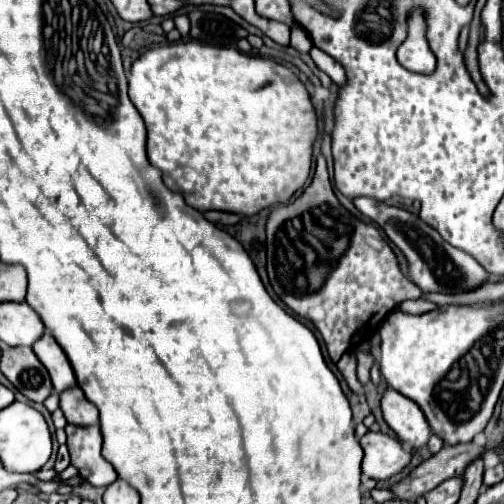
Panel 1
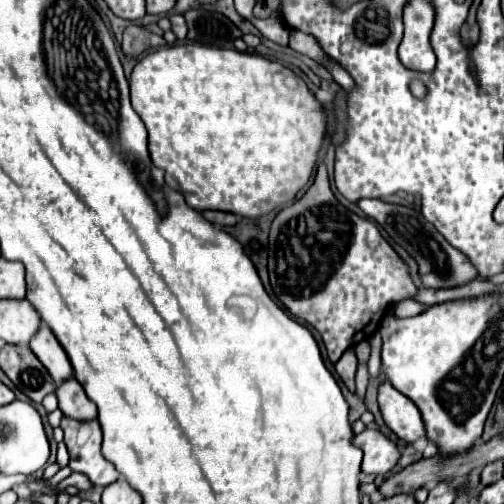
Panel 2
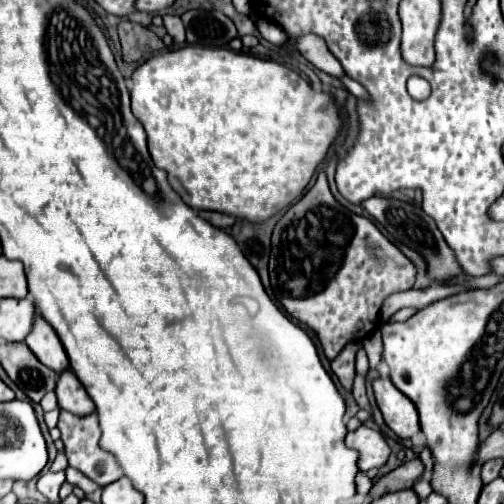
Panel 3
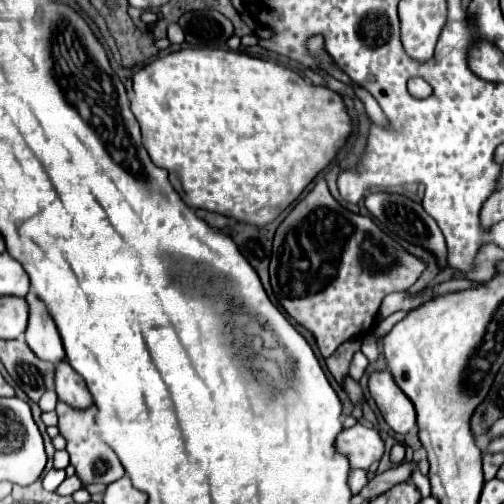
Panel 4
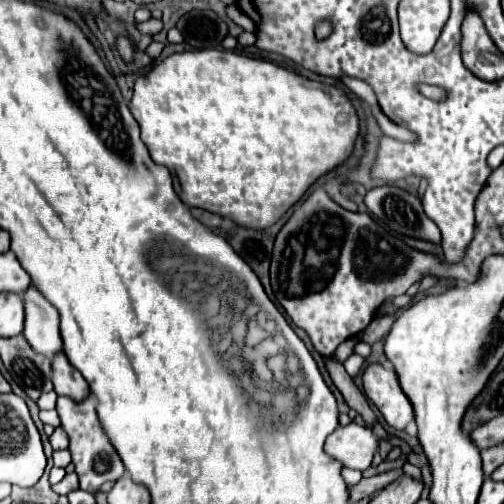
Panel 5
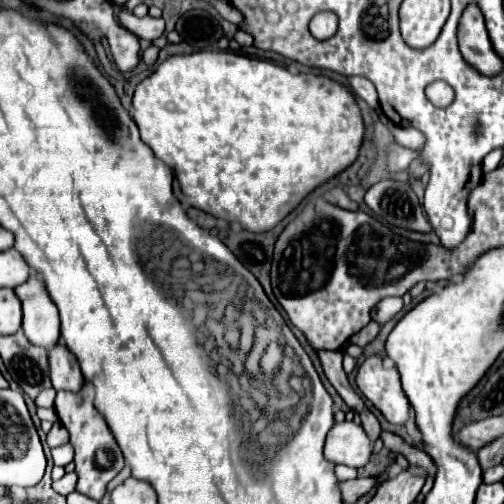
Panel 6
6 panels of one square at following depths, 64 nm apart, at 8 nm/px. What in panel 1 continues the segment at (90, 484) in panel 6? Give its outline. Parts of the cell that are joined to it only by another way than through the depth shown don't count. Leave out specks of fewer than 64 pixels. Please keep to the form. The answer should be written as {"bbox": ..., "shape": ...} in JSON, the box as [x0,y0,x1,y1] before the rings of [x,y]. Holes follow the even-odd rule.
{"bbox":[66,426,118,486],"shape":[[[66,426],[68,434],[68,450],[72,464],[80,470],[80,476],[88,480],[92,486],[108,486],[118,474],[110,462],[106,462],[100,454],[102,450],[102,434],[100,426]]]}

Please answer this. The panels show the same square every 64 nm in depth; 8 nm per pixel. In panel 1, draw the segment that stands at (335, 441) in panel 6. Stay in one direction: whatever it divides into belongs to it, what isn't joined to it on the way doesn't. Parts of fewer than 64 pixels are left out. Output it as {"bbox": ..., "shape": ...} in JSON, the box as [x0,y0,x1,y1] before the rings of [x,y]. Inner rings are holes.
{"bbox":[360,432,412,480],"shape":[[[368,432],[360,438],[360,444],[364,448],[362,474],[374,480],[388,480],[396,476],[412,460],[412,454],[404,448],[404,444],[400,444],[400,440],[382,432]]]}

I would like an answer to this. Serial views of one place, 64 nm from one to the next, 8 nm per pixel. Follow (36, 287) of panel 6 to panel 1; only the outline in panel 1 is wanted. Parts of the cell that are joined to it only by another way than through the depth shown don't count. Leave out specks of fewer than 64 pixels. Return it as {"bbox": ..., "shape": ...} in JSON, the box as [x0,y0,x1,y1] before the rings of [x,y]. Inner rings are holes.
{"bbox":[32,332,76,394],"shape":[[[46,332],[34,346],[32,350],[36,352],[36,356],[40,358],[40,362],[46,366],[46,370],[50,372],[54,390],[60,394],[64,390],[70,390],[76,386],[76,376],[74,370],[66,358],[66,354],[62,352],[62,348],[56,344],[56,340],[52,338],[50,332]]]}

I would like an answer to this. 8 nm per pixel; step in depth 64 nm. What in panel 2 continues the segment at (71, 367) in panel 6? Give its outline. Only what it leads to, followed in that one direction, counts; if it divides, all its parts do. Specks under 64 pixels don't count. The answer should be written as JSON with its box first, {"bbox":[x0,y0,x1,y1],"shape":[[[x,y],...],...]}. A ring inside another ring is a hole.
{"bbox":[56,380,98,422],"shape":[[[68,380],[62,386],[58,386],[56,396],[58,396],[58,408],[64,412],[64,416],[80,422],[98,418],[96,404],[88,400],[84,388],[76,380]]]}

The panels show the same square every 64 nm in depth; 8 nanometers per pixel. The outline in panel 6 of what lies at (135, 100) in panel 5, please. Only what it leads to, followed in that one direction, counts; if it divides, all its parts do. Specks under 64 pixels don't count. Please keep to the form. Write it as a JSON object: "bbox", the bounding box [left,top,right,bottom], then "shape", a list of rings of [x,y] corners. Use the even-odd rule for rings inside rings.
{"bbox":[130,50,364,232],"shape":[[[202,50],[202,52],[194,52],[194,54],[170,56],[168,60],[164,60],[154,70],[154,74],[150,74],[146,80],[142,80],[136,86],[130,114],[132,114],[134,122],[140,128],[142,140],[152,148],[156,158],[160,158],[164,164],[168,164],[174,170],[174,180],[176,180],[174,192],[176,192],[176,198],[186,208],[194,206],[194,208],[204,210],[204,212],[208,212],[208,214],[212,214],[216,218],[224,218],[228,222],[236,222],[244,230],[250,230],[250,232],[272,230],[318,184],[326,182],[328,178],[336,176],[346,166],[350,166],[356,160],[356,156],[358,156],[358,148],[360,148],[360,142],[362,142],[362,136],[364,136],[364,122],[362,122],[360,108],[358,108],[354,96],[350,94],[350,90],[344,88],[342,84],[332,82],[332,80],[328,80],[324,76],[322,78],[314,76],[314,74],[290,74],[286,68],[276,66],[276,64],[272,64],[268,60],[248,58],[248,56],[236,54],[232,50]]]}

